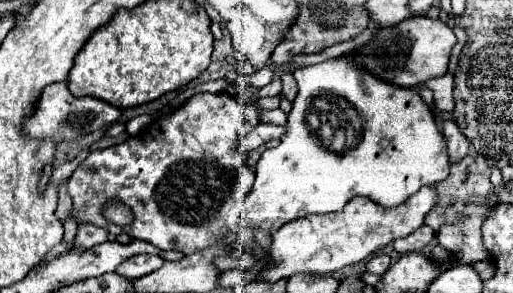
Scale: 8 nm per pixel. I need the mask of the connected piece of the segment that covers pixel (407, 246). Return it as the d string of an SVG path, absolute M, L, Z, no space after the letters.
M420 226L418 230L414 230L410 236L400 238L394 242L394 250L400 254L408 254L408 252L418 252L424 246L430 244L430 240L434 238L434 230L430 226Z

